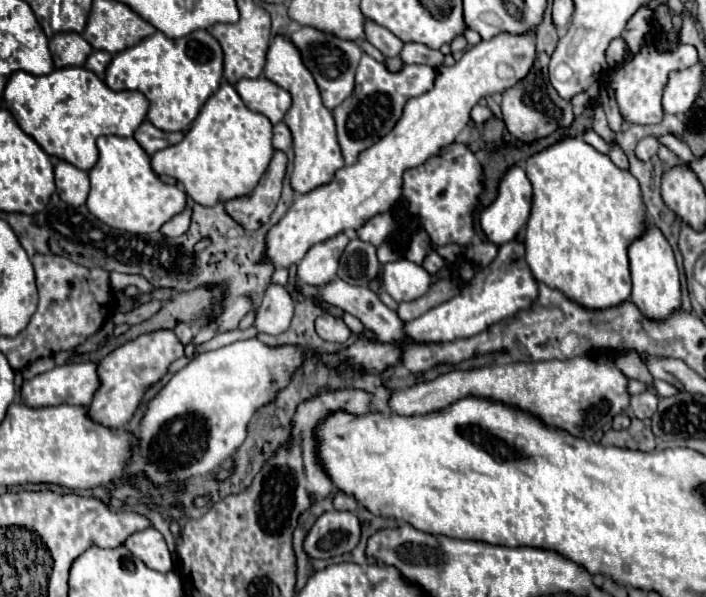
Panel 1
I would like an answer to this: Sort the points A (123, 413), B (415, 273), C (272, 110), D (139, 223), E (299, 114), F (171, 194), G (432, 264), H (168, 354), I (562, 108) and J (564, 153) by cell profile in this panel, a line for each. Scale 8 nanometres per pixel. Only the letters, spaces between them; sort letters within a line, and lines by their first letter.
A H
B
C
D F
E
G
I
J

